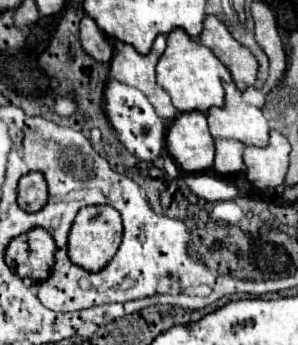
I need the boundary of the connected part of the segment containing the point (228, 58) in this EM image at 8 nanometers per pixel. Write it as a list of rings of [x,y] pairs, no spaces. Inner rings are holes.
[[[205,16],[199,42],[211,48],[213,54],[229,68],[239,90],[253,86],[257,76],[257,60],[243,44],[239,44],[229,34],[229,30],[221,20],[217,20],[215,16]]]

